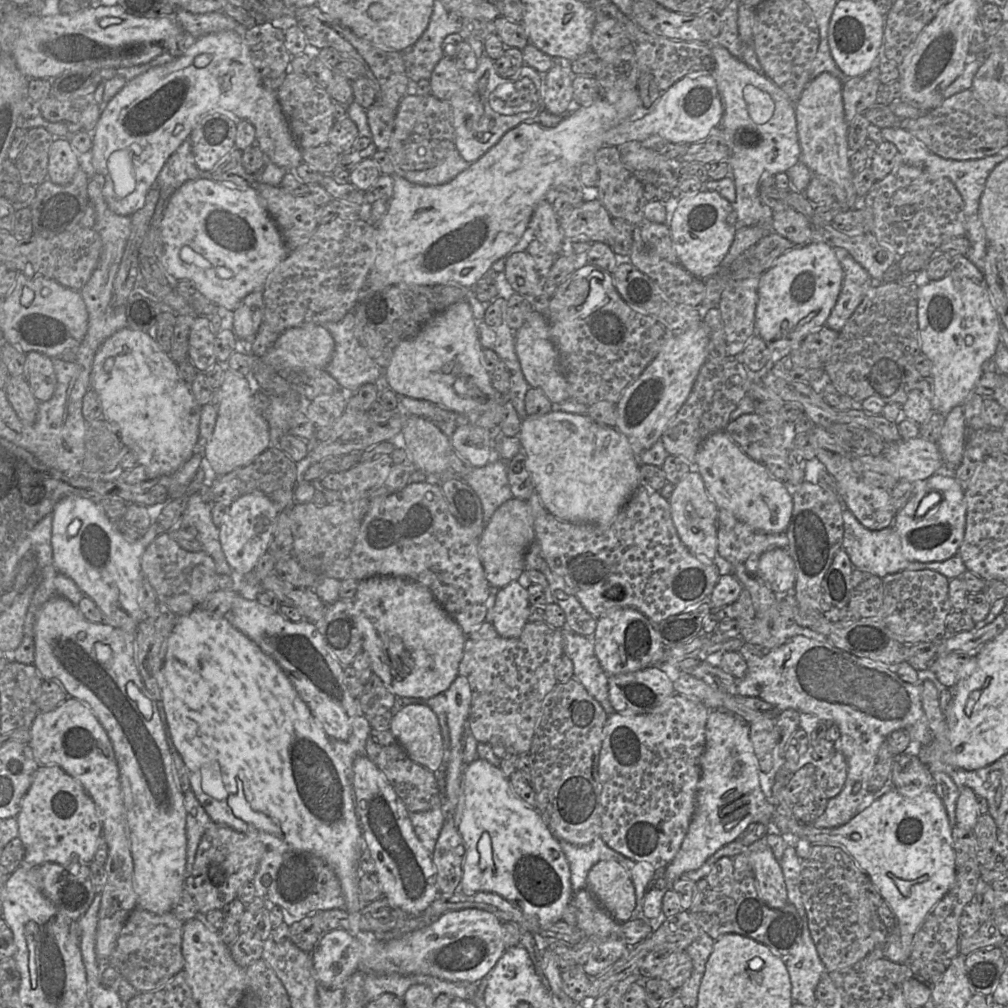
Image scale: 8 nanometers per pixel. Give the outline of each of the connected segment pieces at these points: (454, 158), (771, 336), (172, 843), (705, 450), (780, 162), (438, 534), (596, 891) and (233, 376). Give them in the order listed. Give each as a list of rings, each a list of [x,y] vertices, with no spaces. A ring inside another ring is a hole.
[[[454,149],[433,168],[420,171],[402,171],[396,169],[394,172],[413,184],[434,186],[451,181],[459,173],[468,168],[469,165],[459,152]]]
[[[822,241],[793,247],[780,255],[760,278],[756,306],[756,334],[771,351],[774,363],[788,356],[809,335],[825,326],[835,306],[844,271],[835,250]]]
[[[53,597],[39,610],[34,624],[34,662],[45,680],[58,681],[67,694],[85,703],[106,731],[119,768],[122,795],[129,828],[130,849],[134,864],[134,889],[137,907],[155,914],[172,911],[184,890],[186,867],[186,831],[183,792],[177,786],[172,751],[178,752],[169,729],[164,731],[157,702],[146,689],[135,662],[135,633],[105,622],[92,623],[76,605],[63,597]],[[133,682],[153,702],[153,716],[145,718],[128,696],[126,686]]]
[[[725,430],[711,434],[701,443],[694,465],[717,508],[730,511],[757,532],[786,532],[793,511],[791,488],[770,475],[763,463],[747,456]]]
[[[721,45],[711,47],[714,59],[712,75],[723,103],[723,116],[720,126],[728,138],[730,155],[730,176],[734,180],[736,199],[733,203],[733,213],[738,226],[752,226],[765,219],[772,219],[773,211],[765,205],[759,195],[760,181],[765,175],[776,175],[786,172],[790,167],[801,161],[797,123],[795,117],[795,103],[763,73],[758,73],[745,62],[735,58]]]
[[[427,478],[425,482],[408,483],[398,492],[371,500],[351,551],[350,576],[361,581],[377,575],[392,575],[426,586],[468,636],[486,620],[490,592],[490,584],[478,556],[478,540],[452,515],[438,481]]]
[[[616,861],[597,862],[587,875],[587,887],[618,922],[631,919],[636,893],[627,871]]]
[[[224,367],[220,387],[220,401],[213,434],[204,448],[204,455],[217,476],[227,474],[252,462],[271,447],[269,427],[264,416],[254,406],[255,386],[241,376]]]

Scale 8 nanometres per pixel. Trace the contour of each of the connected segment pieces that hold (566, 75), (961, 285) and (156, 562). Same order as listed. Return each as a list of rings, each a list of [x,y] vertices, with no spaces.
[[[553,64],[542,79],[544,109],[552,114],[568,114],[573,105],[572,71],[570,67]]]
[[[950,272],[940,280],[930,281],[918,289],[918,328],[921,352],[931,361],[931,376],[933,378],[932,408],[945,416],[956,406],[963,405],[966,398],[974,392],[975,385],[981,377],[982,364],[993,358],[1000,341],[1000,319],[995,309],[991,295],[983,283],[976,283],[962,274]]]
[[[168,533],[157,536],[141,557],[142,575],[154,588],[159,603],[168,607],[177,616],[190,613],[217,587],[215,562],[205,551],[189,552],[183,549]]]

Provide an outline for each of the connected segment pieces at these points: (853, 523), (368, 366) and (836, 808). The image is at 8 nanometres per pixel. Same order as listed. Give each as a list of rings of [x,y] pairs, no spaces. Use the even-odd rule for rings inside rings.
[[[843,510],[843,522],[843,549],[848,554],[855,569],[870,572],[880,578],[905,570],[930,569],[941,573],[948,579],[953,579],[962,577],[962,574],[967,571],[958,554],[946,560],[935,562],[917,562],[906,559],[902,553],[900,538],[892,526],[882,530],[869,530],[858,521],[850,510]]]
[[[353,309],[338,322],[322,326],[334,340],[334,351],[325,370],[348,394],[354,394],[362,385],[374,383],[384,372],[358,342],[354,333]]]
[[[801,635],[768,651],[762,659],[746,663],[748,664],[747,674],[742,679],[737,679],[735,694],[760,698],[773,704],[780,711],[791,708],[800,714],[814,715],[820,721],[836,724],[840,729],[840,738],[834,744],[846,758],[847,777],[840,793],[828,799],[825,811],[812,823],[813,826],[822,828],[835,828],[846,824],[875,800],[876,796],[868,794],[868,784],[880,746],[892,732],[902,728],[908,729],[910,745],[905,752],[913,753],[916,756],[921,747],[927,746],[933,741],[933,735],[922,708],[921,682],[924,679],[932,680],[938,692],[949,688],[940,683],[930,670],[918,670],[919,683],[910,684],[901,680],[896,672],[884,663],[857,657],[833,646],[828,641],[819,641]]]

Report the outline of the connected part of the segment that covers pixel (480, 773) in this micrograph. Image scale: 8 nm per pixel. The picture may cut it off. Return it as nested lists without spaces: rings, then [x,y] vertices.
[[[480,758],[465,766],[458,804],[452,815],[465,847],[459,892],[467,895],[477,892],[498,894],[540,924],[553,924],[562,920],[563,912],[574,894],[568,861],[540,813],[514,794],[508,778],[499,767]]]

